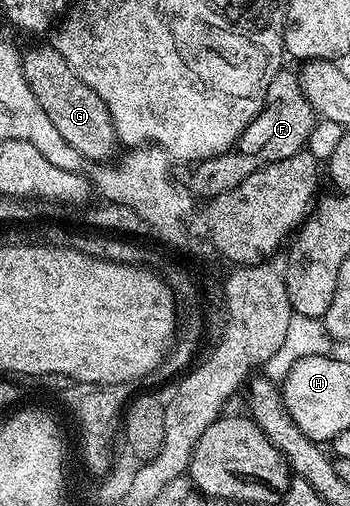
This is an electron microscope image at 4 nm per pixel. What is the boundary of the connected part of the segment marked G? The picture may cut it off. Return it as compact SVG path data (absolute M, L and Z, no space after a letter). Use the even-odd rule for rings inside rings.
M54 45L47 47L31 47L22 52L23 72L29 89L33 89L33 97L45 109L45 117L53 121L53 129L77 149L77 153L84 160L99 159L95 161L107 161L117 148L117 136L115 126L109 117L109 111L105 109L105 103L81 77L61 57L61 53Z

